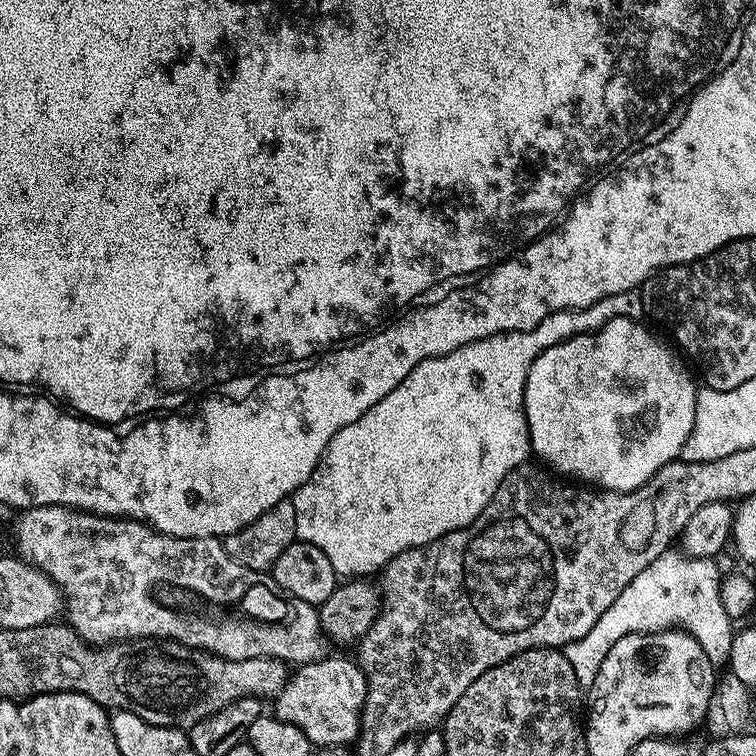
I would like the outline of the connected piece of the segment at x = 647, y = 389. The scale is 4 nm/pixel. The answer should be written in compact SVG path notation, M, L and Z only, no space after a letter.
M615 316L595 332L582 332L578 336L572 336L569 340L563 340L561 344L550 346L530 366L524 387L524 417L528 420L528 439L531 451L535 455L537 452L549 464L547 465L549 469L557 468L557 470L552 470L559 473L561 477L571 478L573 481L583 482L585 485L595 486L597 489L607 490L612 494L635 492L637 488L648 483L660 468L675 461L679 457L686 438L690 438L690 430L694 426L698 384L692 381L692 376L688 373L689 365L683 359L680 361L658 337L652 336L651 332L640 322L639 319L629 316Z

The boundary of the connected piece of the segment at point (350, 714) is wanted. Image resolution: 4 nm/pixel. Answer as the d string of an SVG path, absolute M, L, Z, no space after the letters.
M355 659L352 660L313 660L311 664L299 665L289 675L288 683L275 697L274 715L278 720L285 720L288 724L293 724L301 728L306 734L306 738L314 746L348 746L352 739L359 737L362 732L362 713L366 708L368 698L368 677L364 674L364 669L360 667Z

